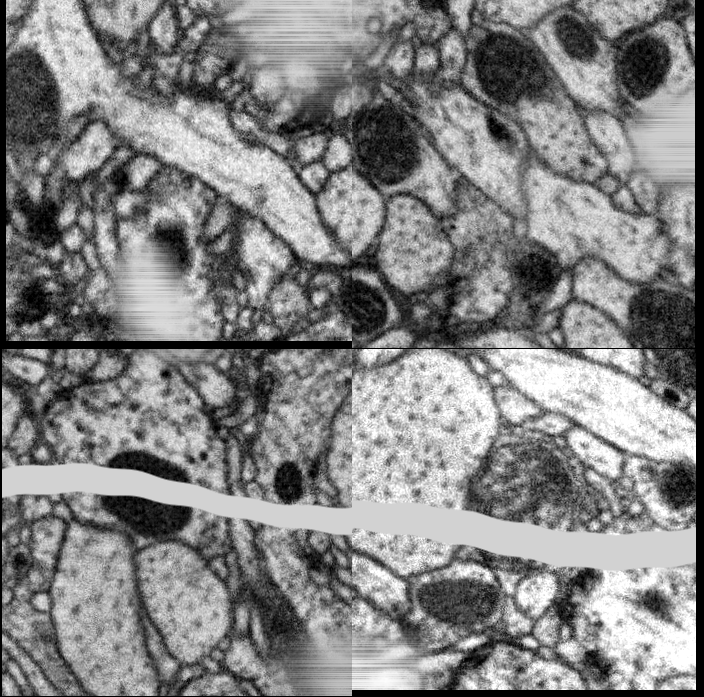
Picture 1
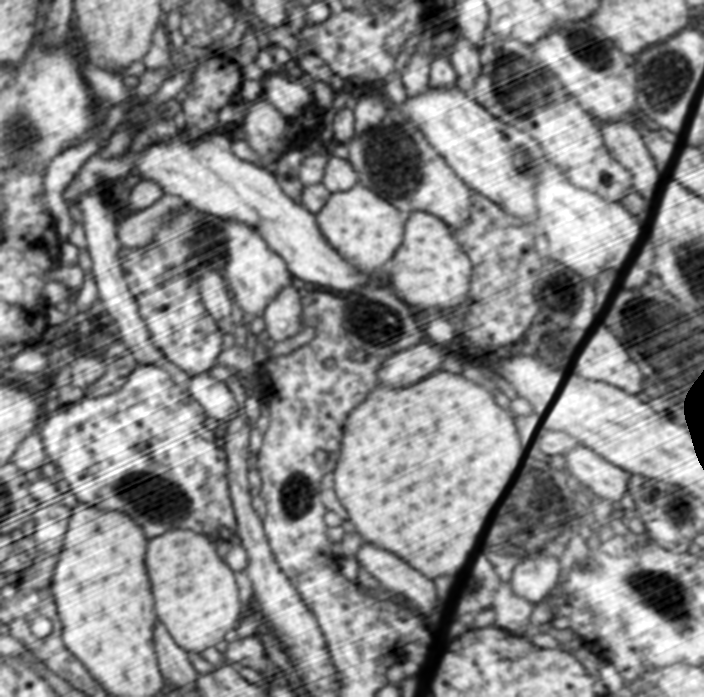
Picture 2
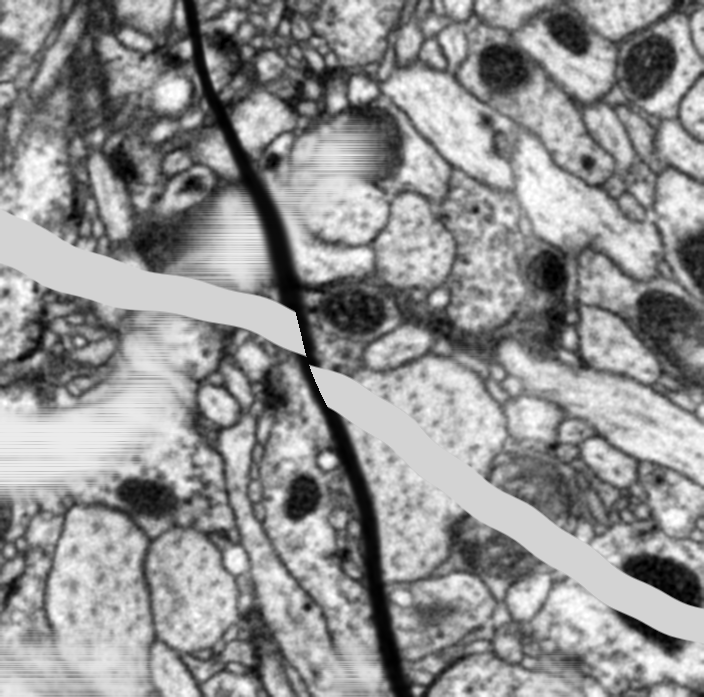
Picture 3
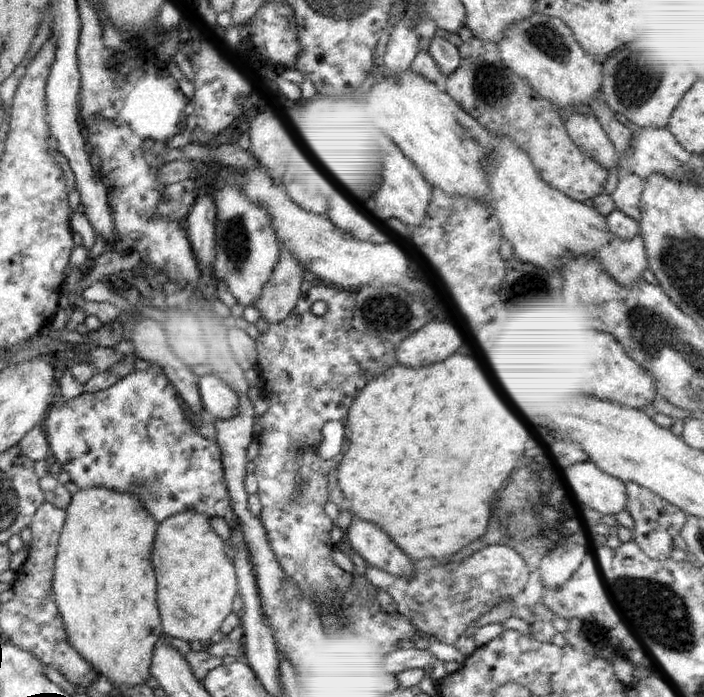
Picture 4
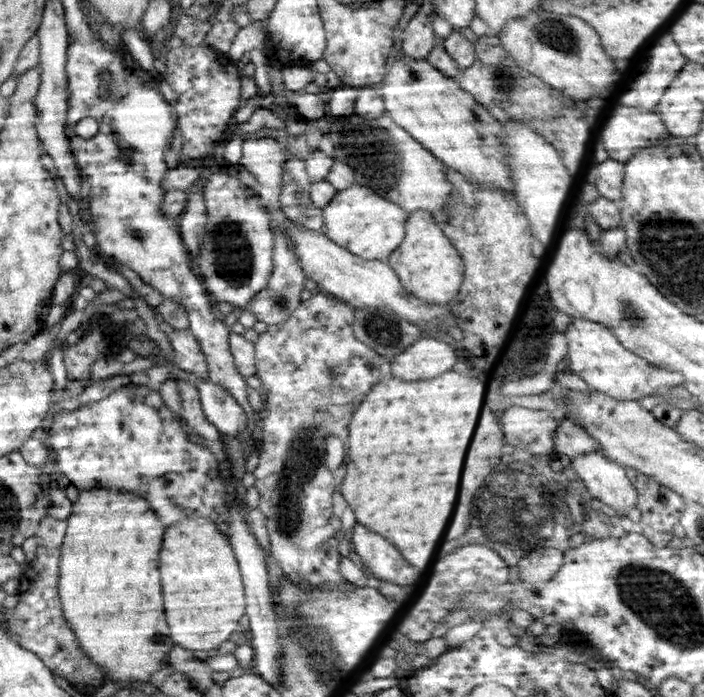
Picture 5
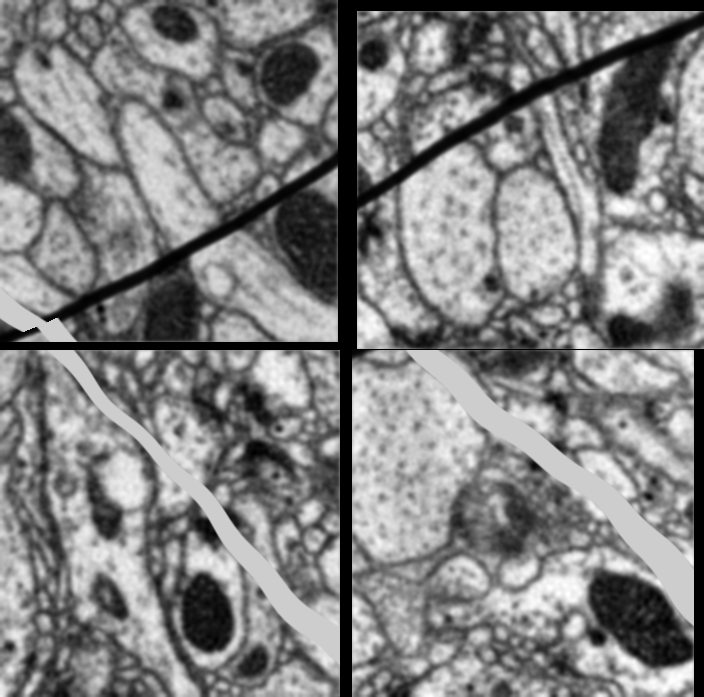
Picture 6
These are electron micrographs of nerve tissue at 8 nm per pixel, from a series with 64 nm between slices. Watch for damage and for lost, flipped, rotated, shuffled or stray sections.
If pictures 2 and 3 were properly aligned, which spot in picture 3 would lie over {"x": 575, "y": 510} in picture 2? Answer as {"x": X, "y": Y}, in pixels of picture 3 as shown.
{"x": 583, "y": 499}

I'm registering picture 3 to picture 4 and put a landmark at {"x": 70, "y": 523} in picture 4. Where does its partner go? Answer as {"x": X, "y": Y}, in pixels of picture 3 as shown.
{"x": 65, "y": 536}

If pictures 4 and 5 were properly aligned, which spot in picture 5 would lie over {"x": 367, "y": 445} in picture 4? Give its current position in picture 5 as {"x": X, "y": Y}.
{"x": 367, "y": 457}

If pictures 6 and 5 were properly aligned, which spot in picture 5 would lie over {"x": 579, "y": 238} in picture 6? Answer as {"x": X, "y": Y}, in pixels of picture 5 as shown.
{"x": 246, "y": 585}

